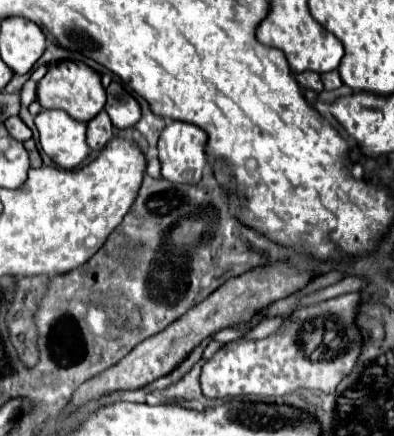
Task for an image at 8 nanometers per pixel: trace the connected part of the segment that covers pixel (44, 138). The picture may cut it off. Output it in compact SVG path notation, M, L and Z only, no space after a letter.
M41 111L35 117L35 125L39 131L39 143L43 151L63 169L75 169L79 167L91 153L87 145L87 123L79 123L73 117L69 117L63 111Z

